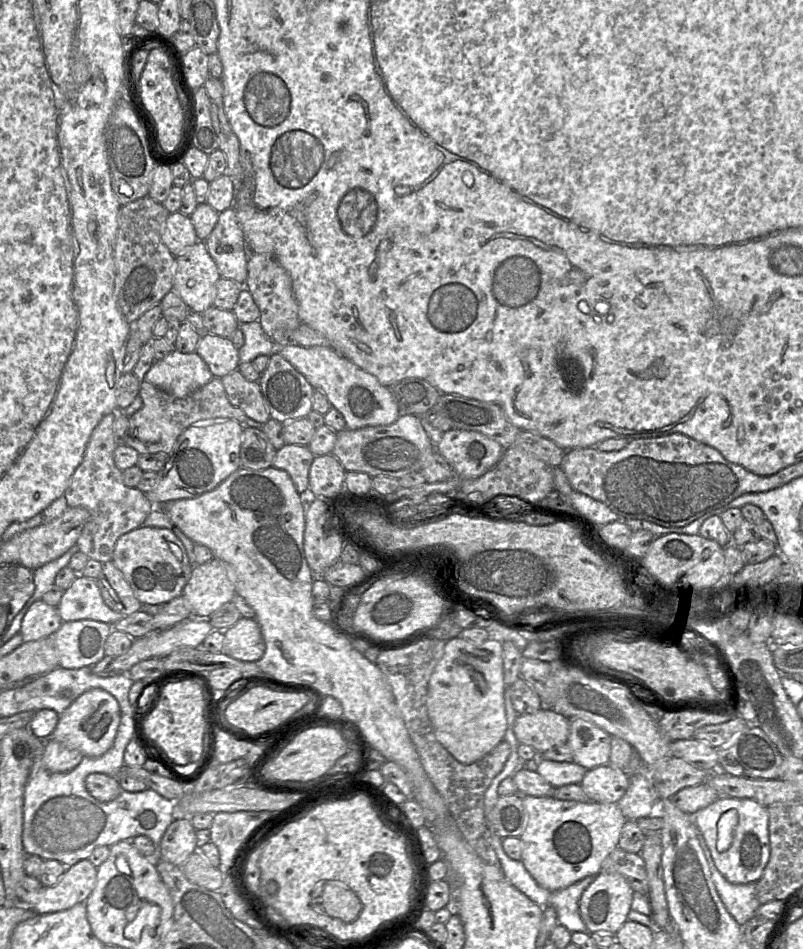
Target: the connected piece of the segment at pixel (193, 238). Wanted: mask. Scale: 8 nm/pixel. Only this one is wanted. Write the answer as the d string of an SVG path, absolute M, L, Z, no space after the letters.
M177 211L170 213L162 228L162 242L176 256L198 240L190 216Z

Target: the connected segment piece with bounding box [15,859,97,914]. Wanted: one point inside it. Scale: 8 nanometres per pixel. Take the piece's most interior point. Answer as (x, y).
(78, 882)

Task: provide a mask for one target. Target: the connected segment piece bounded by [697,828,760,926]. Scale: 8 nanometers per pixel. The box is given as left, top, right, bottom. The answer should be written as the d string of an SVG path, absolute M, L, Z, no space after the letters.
M698 828L697 838L703 853L705 852L704 856L707 857L706 861L709 869L713 872L712 881L721 901L735 921L740 926L745 925L747 921L756 915L756 911L760 906L756 894L756 883L733 884L727 881L717 869L704 837Z

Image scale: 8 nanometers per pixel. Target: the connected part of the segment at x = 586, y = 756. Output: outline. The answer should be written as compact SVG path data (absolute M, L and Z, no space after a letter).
M584 719L569 720L570 730L567 745L571 749L573 762L587 770L608 764L611 736L603 729Z

